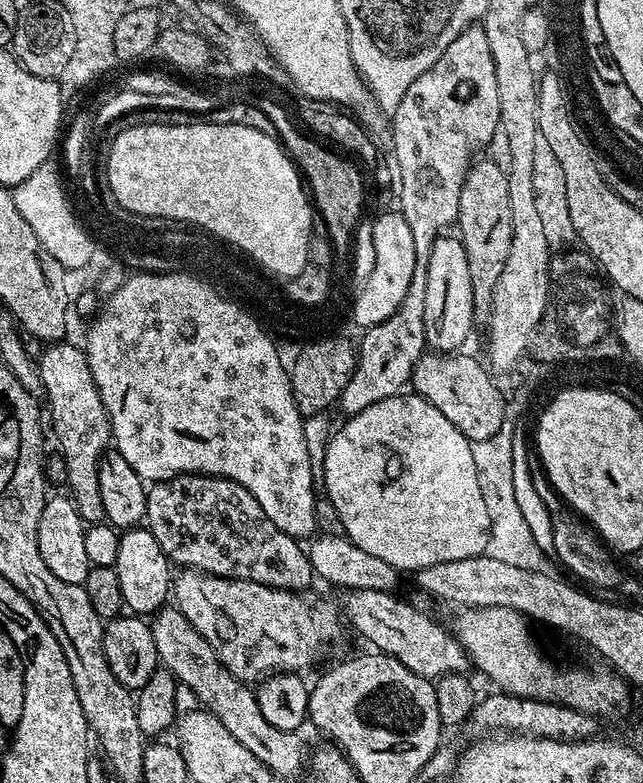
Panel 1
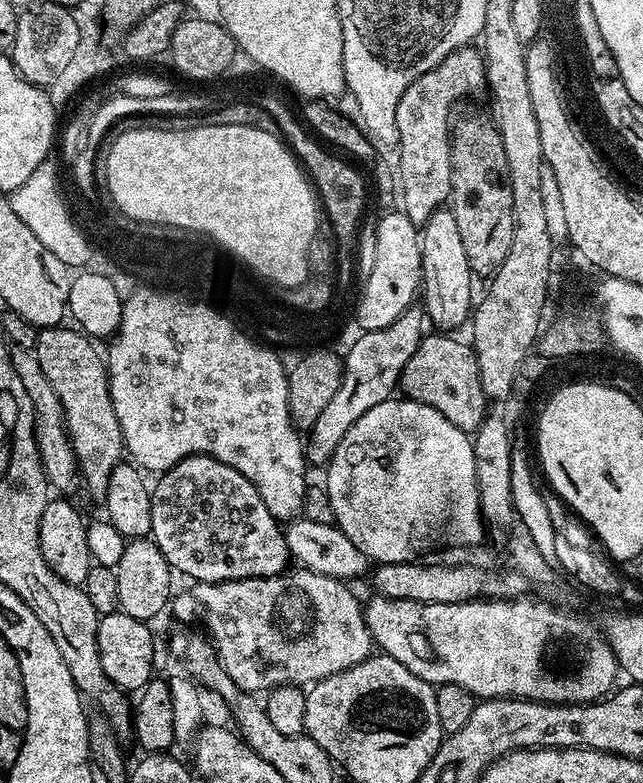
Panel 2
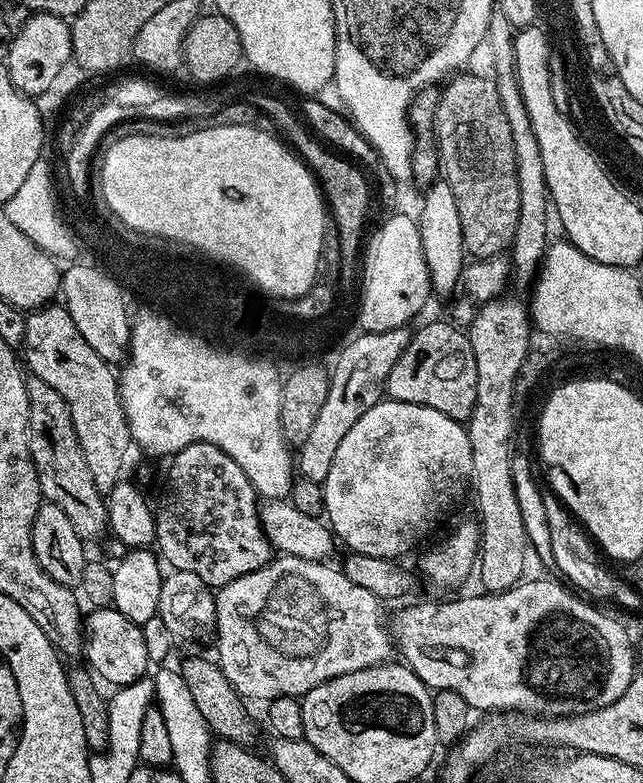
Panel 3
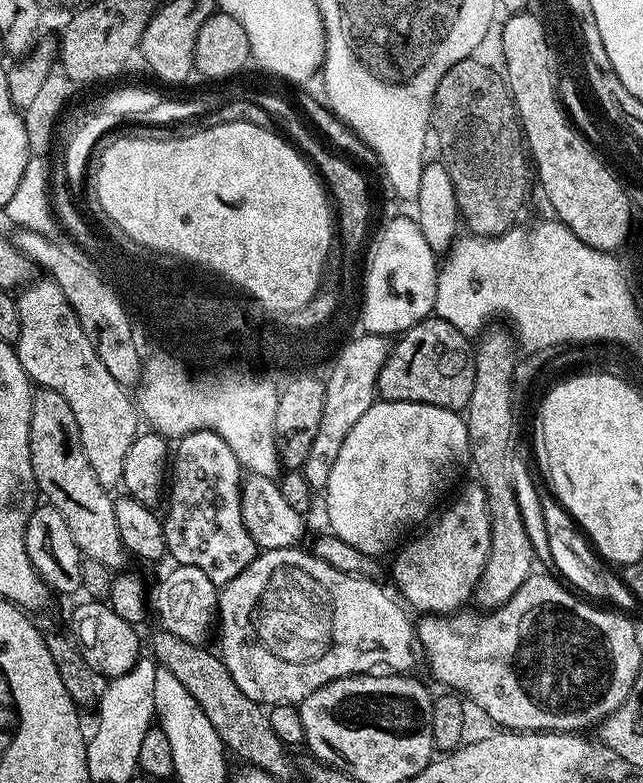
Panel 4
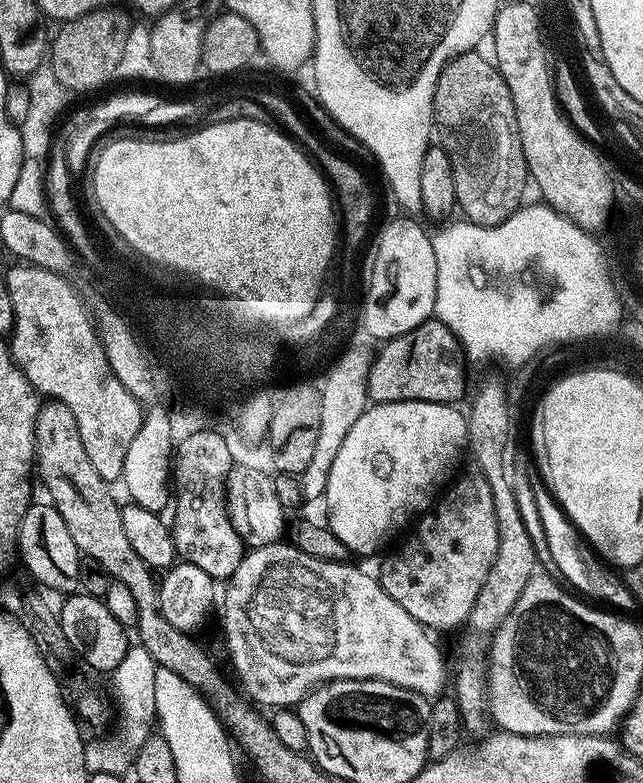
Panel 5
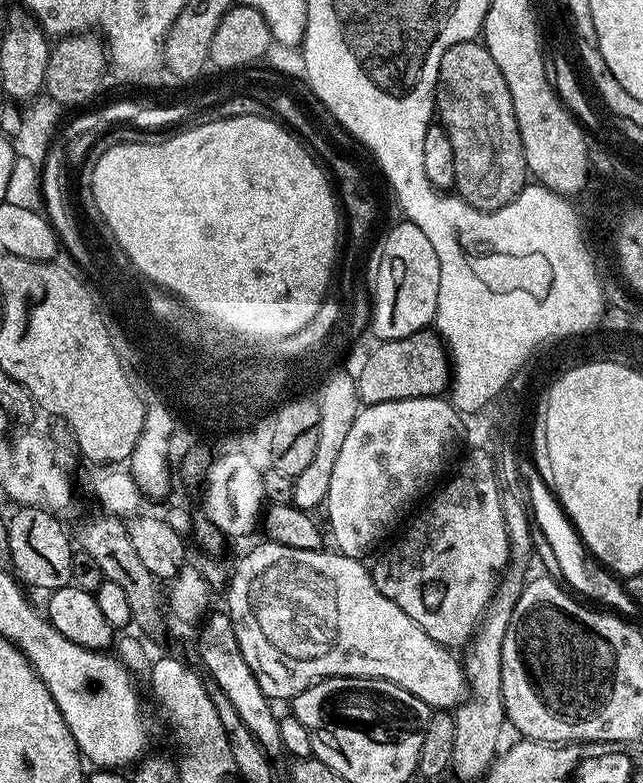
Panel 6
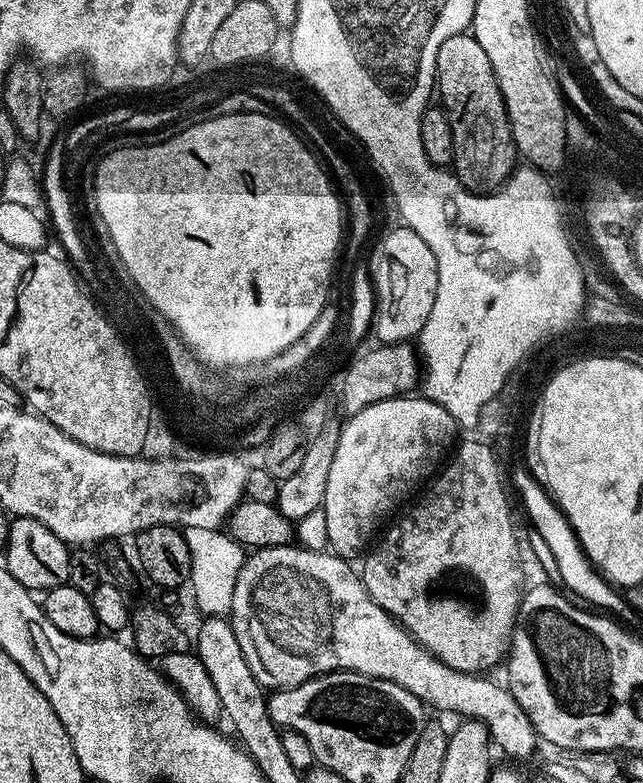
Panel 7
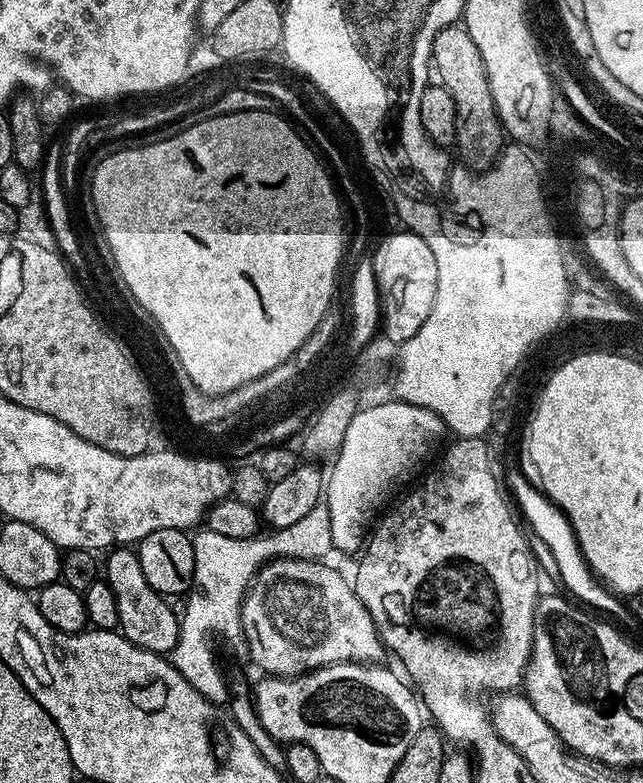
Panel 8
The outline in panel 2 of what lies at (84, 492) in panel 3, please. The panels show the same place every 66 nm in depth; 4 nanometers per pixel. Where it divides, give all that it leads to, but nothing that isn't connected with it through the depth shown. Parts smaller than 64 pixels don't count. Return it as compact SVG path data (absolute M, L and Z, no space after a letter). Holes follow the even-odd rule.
M11 347L11 365L15 373L21 379L25 387L26 396L30 400L31 408L34 410L35 440L38 446L40 461L43 463L44 475L49 485L56 488L61 497L75 497L75 492L81 491L82 484L79 479L79 468L76 465L76 455L73 453L71 444L68 443L67 428L64 427L64 411L61 406L61 399L55 393L53 386L46 380L46 374L42 371L36 355L33 351Z

